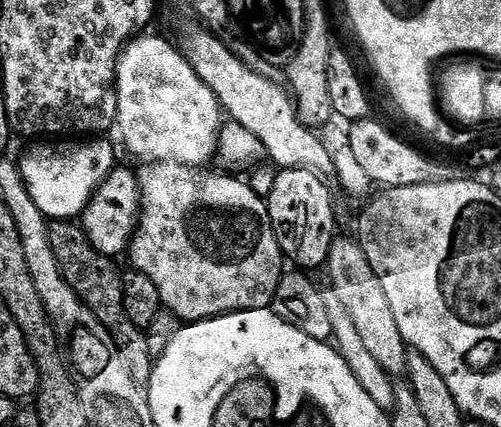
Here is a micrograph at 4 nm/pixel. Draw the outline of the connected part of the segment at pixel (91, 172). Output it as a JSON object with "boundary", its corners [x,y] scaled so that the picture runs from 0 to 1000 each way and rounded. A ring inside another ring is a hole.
{"boundary":[[[142,323],[132,333],[70,333],[36,377],[38,405],[50,436],[74,473],[86,504],[110,520],[134,520],[156,508],[182,457],[212,422],[224,393],[232,391],[230,356],[214,328],[198,323]]]}

